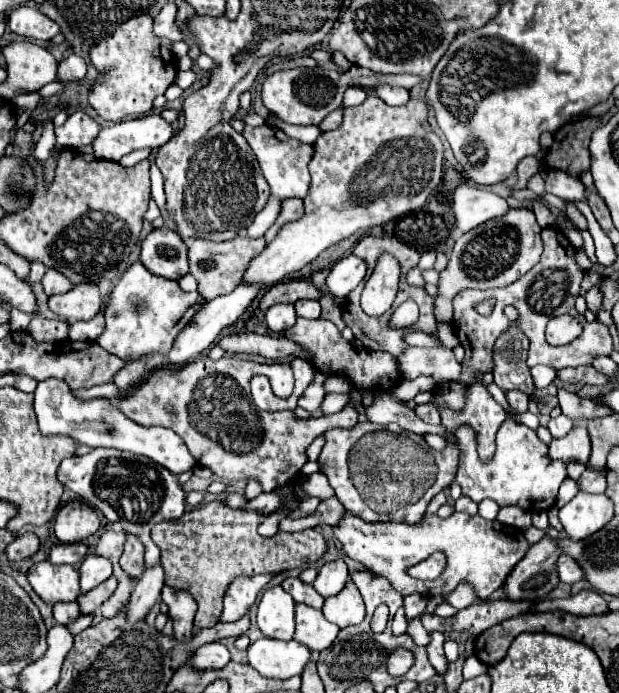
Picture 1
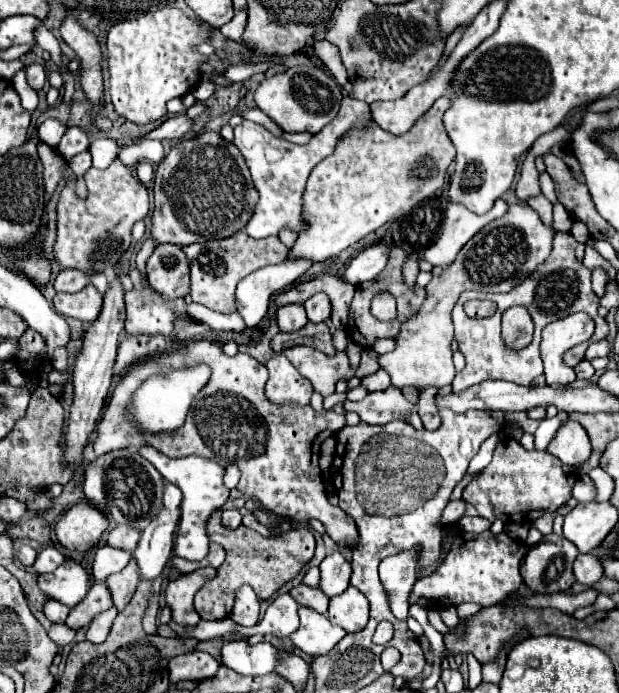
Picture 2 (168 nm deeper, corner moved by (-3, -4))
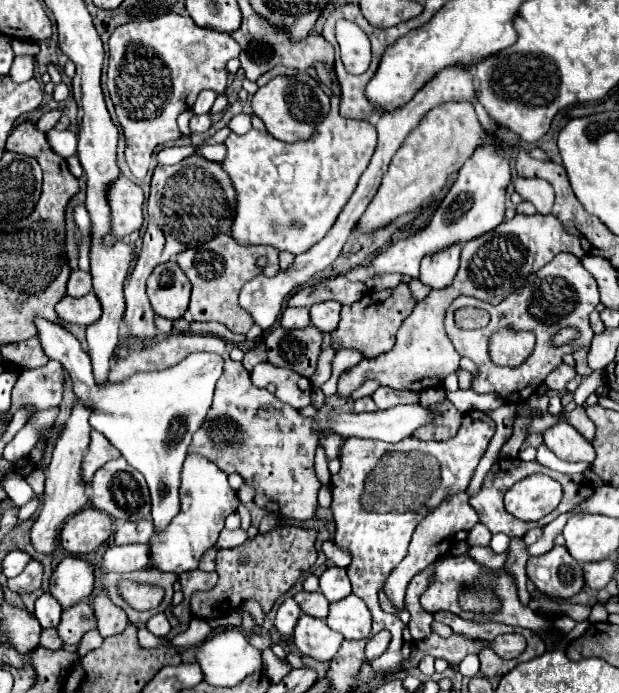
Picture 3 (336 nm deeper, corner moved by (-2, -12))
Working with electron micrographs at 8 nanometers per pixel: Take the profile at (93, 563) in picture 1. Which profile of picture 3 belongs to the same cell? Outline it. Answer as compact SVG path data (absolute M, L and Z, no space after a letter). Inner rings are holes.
M148 544L112 546L102 560L102 572L134 572L142 570L150 562Z

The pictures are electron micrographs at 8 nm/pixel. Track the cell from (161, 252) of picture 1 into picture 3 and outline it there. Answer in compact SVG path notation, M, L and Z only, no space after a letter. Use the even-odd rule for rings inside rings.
M170 260L158 264L148 278L148 298L156 316L180 320L190 302L190 282L180 266Z

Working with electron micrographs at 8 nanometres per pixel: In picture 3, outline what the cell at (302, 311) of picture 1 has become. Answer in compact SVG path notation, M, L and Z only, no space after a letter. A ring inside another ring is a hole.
M320 302L320 304L312 306L310 308L312 324L320 332L332 332L332 330L336 330L336 326L340 322L340 308L342 308L342 304L336 304L336 302Z

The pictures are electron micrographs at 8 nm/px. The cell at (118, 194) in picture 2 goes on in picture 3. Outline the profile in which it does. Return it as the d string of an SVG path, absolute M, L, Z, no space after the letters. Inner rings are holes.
M120 176L110 186L108 202L112 208L112 234L106 238L106 242L112 244L114 240L120 240L142 226L144 222L142 188L134 184L130 178Z

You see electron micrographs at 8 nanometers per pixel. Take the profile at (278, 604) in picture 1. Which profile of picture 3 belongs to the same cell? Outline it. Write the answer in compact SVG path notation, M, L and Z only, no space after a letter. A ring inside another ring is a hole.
M286 598L286 600L280 604L278 612L276 612L274 626L278 628L278 632L280 632L282 636L292 636L294 626L296 626L300 614L302 614L302 610L300 610L300 606L296 604L296 600Z

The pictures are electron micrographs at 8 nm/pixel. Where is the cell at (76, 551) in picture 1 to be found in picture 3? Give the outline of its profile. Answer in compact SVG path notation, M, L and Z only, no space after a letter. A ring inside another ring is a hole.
M32 560L22 570L22 574L18 574L16 578L10 578L6 582L6 586L16 594L30 594L30 592L38 590L40 584L42 584L42 564L36 560Z

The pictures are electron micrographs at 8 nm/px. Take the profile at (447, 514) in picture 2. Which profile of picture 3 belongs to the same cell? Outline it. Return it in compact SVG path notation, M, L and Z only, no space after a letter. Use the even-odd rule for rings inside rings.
M466 491L458 492L458 494L452 494L445 502L442 502L440 506L436 506L434 510L430 510L422 522L416 526L414 534L412 534L412 540L410 540L410 548L408 548L408 554L404 556L404 560L398 564L398 568L388 576L386 580L386 586L384 586L384 594L398 606L398 608L404 608L404 594L406 594L406 588L410 584L410 580L426 570L430 564L434 564L438 558L446 556L452 548L452 544L458 540L458 534L462 534L460 538L464 538L470 528L478 522L478 516L476 512L470 508L468 504L468 498L470 496ZM442 544L442 546L440 546ZM442 548L442 550L438 550Z

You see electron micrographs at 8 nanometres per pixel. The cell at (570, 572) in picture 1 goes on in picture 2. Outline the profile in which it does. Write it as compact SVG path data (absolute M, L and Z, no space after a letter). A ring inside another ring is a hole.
M579 554L573 564L573 574L575 574L575 582L593 586L603 576L603 568L593 554Z

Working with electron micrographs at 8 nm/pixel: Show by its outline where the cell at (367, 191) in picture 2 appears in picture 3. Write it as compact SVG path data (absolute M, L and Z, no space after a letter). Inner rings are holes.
M444 102L432 108L418 128L408 134L408 140L392 158L392 164L384 176L384 182L374 196L368 212L358 220L354 234L374 232L386 226L390 220L418 210L426 200L434 198L446 184L446 178L460 170L460 166L472 156L472 152L480 146L496 146L498 140L484 132L472 102Z

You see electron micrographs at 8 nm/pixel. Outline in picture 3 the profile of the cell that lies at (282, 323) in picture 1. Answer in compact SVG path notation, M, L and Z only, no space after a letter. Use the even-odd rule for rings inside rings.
M286 308L280 318L280 324L286 330L306 328L310 324L310 312L308 312L308 308Z

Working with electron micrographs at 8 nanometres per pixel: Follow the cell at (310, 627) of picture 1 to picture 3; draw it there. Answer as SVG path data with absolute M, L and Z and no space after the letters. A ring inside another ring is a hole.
M302 614L296 628L294 628L294 644L296 648L320 662L332 660L332 656L338 652L344 636L328 628L328 624L320 618Z

